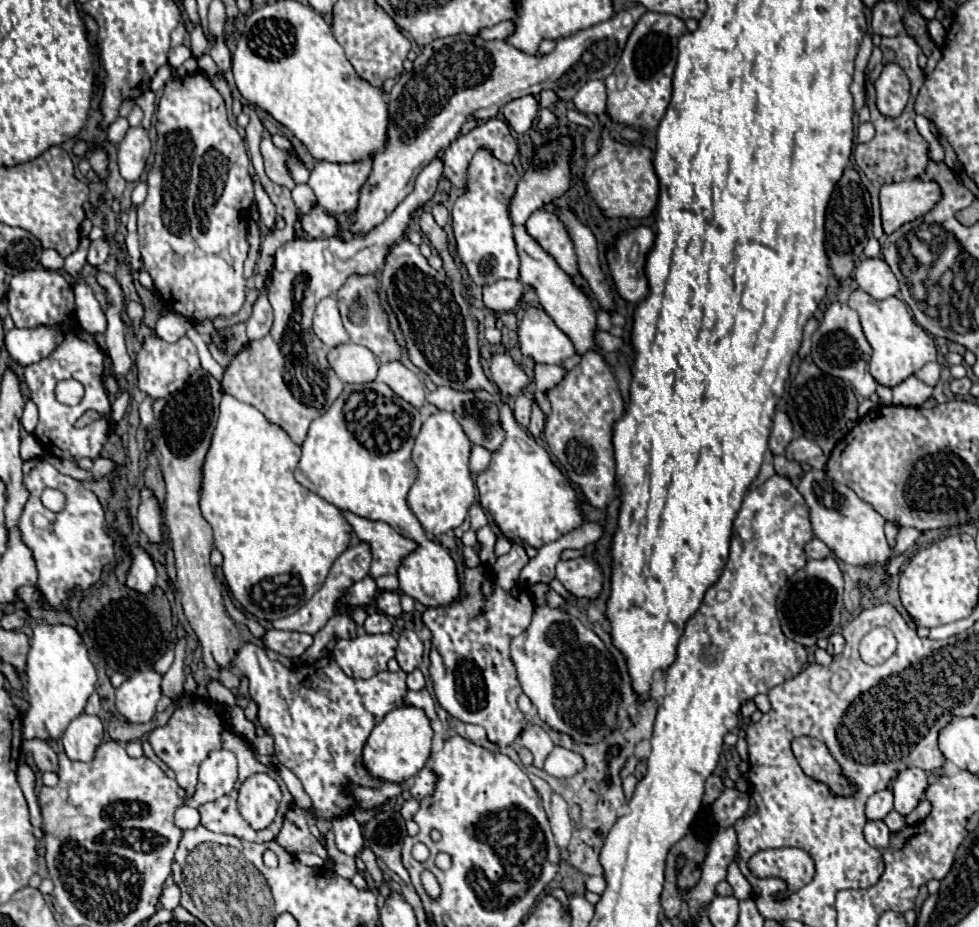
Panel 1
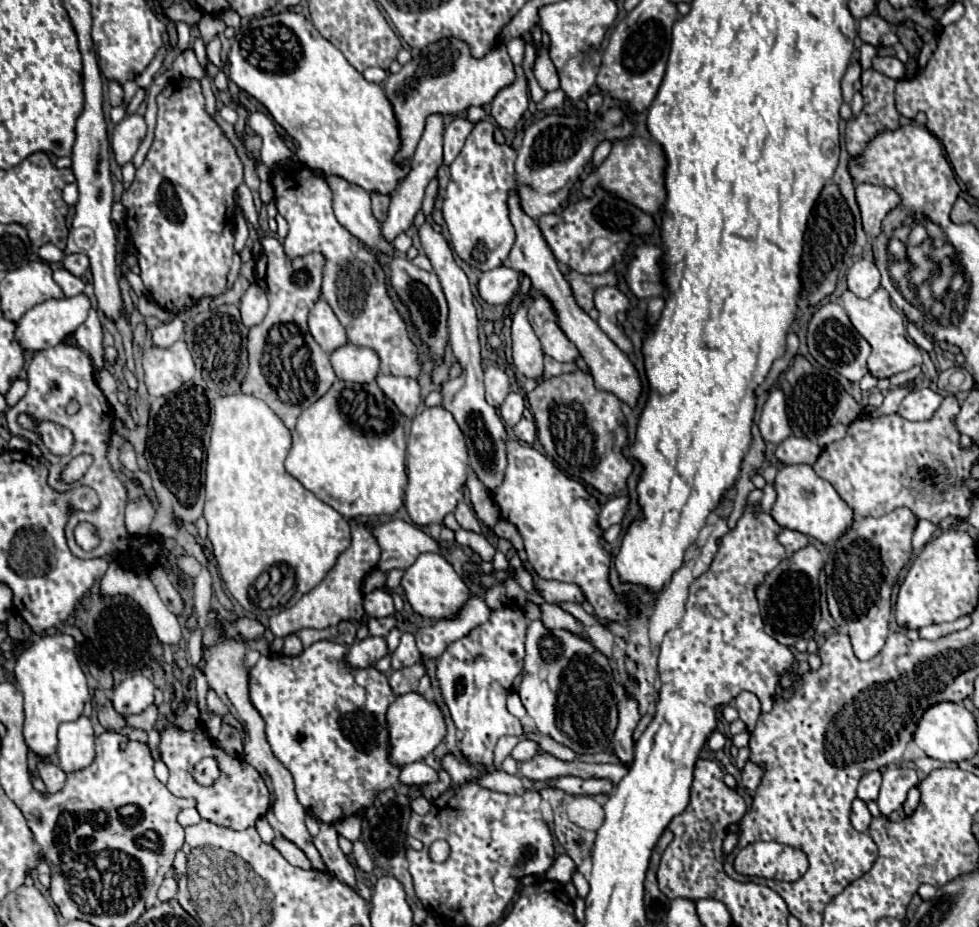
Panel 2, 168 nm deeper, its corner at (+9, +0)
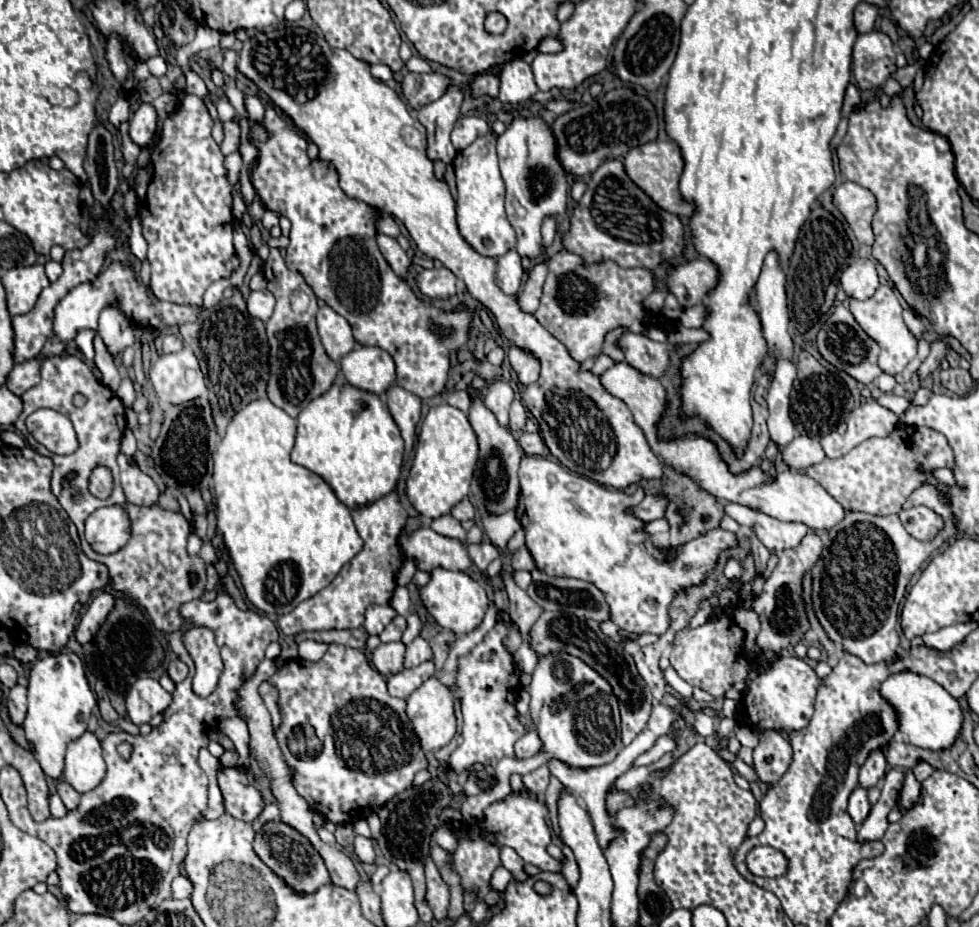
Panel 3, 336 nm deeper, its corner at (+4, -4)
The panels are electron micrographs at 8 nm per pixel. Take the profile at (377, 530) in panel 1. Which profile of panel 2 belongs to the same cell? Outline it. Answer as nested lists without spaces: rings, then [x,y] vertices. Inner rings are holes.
[[[391,520],[385,524],[379,524],[373,530],[375,538],[381,546],[381,560],[379,570],[389,572],[393,568],[409,568],[419,554],[423,552],[441,552],[439,544],[427,536],[419,526],[407,524],[403,520]]]

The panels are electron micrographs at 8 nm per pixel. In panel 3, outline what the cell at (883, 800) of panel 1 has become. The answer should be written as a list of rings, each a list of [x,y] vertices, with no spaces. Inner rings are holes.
[[[872,752],[866,764],[860,768],[860,786],[864,790],[874,788],[886,774],[886,758],[882,752]]]

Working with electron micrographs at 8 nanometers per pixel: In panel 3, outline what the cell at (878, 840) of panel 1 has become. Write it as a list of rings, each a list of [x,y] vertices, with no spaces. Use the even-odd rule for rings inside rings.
[[[856,788],[848,800],[848,814],[852,816],[852,820],[860,826],[866,816],[870,814],[870,802],[868,802],[868,794],[864,788]]]

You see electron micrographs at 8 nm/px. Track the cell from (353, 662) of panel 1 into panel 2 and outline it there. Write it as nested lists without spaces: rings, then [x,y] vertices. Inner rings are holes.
[[[369,636],[365,640],[359,640],[355,642],[349,652],[347,652],[347,662],[353,666],[353,668],[369,668],[369,666],[375,666],[383,656],[389,654],[389,648],[387,648],[387,642],[385,638],[375,638],[375,636]]]

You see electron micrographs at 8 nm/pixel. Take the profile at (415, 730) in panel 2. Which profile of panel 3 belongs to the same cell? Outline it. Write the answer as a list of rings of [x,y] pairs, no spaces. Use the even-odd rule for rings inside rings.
[[[434,676],[426,680],[420,688],[416,688],[406,700],[406,714],[412,722],[414,734],[420,740],[420,748],[424,752],[434,752],[444,748],[456,734],[456,718],[454,718],[454,694]]]

